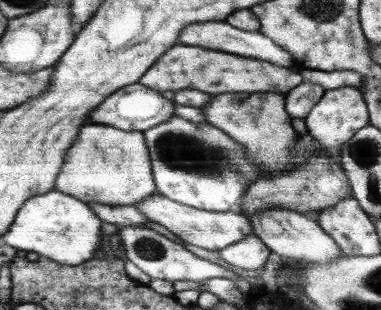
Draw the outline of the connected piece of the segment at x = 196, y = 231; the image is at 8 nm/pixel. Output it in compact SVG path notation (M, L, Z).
M154 193L150 197L143 198L136 206L144 214L148 221L154 221L165 226L170 232L173 232L182 241L194 244L209 250L226 248L228 245L240 242L244 237L253 234L252 222L249 218L240 214L236 210L226 212L212 212L209 210L200 210L193 206L186 206L164 195Z

